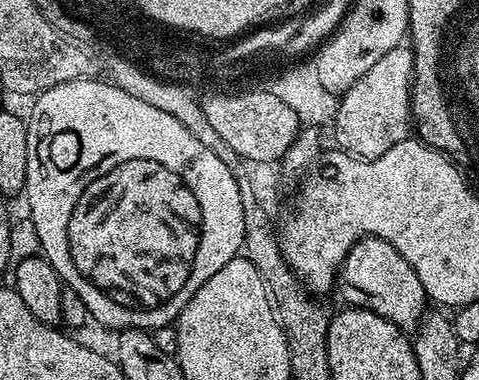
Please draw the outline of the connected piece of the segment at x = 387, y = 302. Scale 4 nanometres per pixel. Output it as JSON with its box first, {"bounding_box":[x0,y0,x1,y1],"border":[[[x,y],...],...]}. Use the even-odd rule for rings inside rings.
{"bounding_box":[338,236,426,334],"border":[[[363,236],[340,263],[338,292],[345,305],[354,308],[365,308],[398,326],[406,334],[415,333],[420,319],[426,311],[426,297],[418,274],[414,274],[412,264],[377,236]],[[425,304],[425,305],[424,305]]]}

